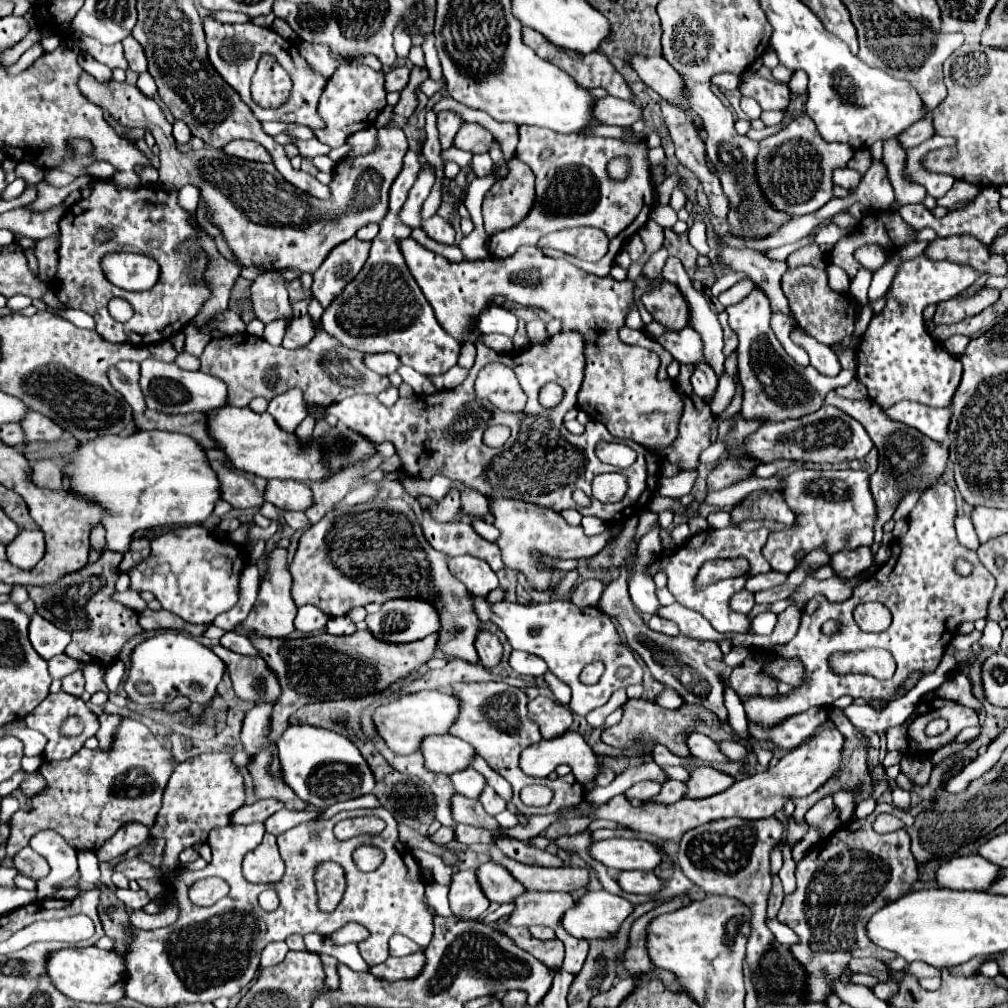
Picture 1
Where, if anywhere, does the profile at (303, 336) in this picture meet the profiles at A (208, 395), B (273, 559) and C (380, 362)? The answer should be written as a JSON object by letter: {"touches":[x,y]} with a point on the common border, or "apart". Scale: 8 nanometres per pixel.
{"A":"apart","B":"apart","C":"apart"}

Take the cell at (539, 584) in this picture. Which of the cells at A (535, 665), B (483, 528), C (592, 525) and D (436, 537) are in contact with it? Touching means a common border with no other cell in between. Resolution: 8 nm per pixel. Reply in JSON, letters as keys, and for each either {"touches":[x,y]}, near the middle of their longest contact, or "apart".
{"A":"apart","B":{"touches":[499,531]},"C":{"touches":[592,535]},"D":{"touches":[501,554]}}

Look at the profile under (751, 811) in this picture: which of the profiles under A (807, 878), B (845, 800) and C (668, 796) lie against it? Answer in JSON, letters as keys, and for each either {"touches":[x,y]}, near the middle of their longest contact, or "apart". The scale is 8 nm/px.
{"A":"apart","B":"apart","C":{"touches":[668,803]}}

